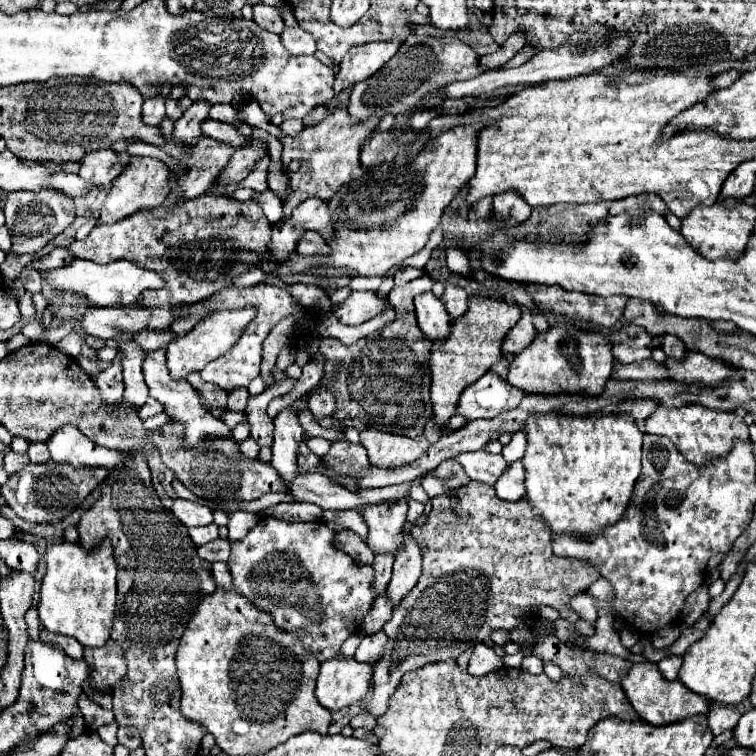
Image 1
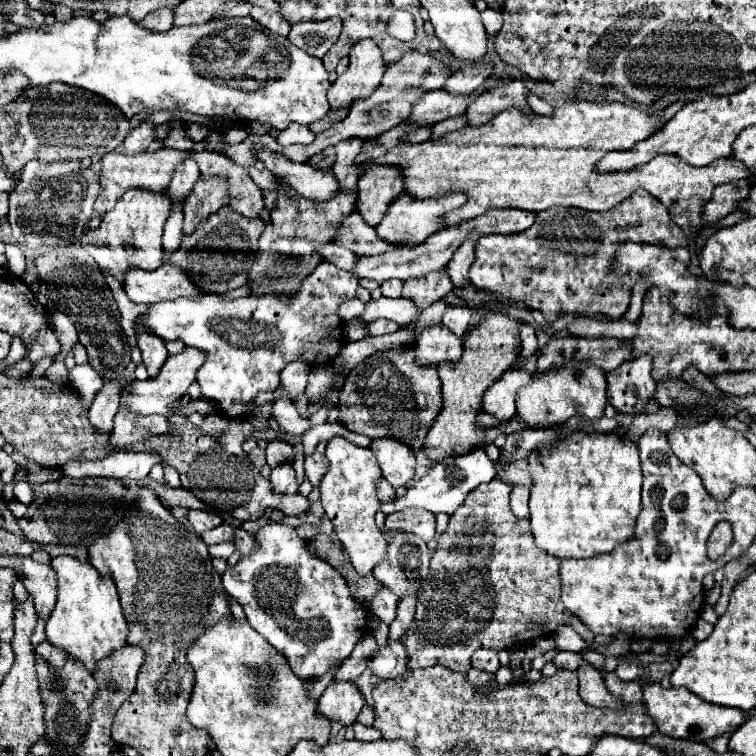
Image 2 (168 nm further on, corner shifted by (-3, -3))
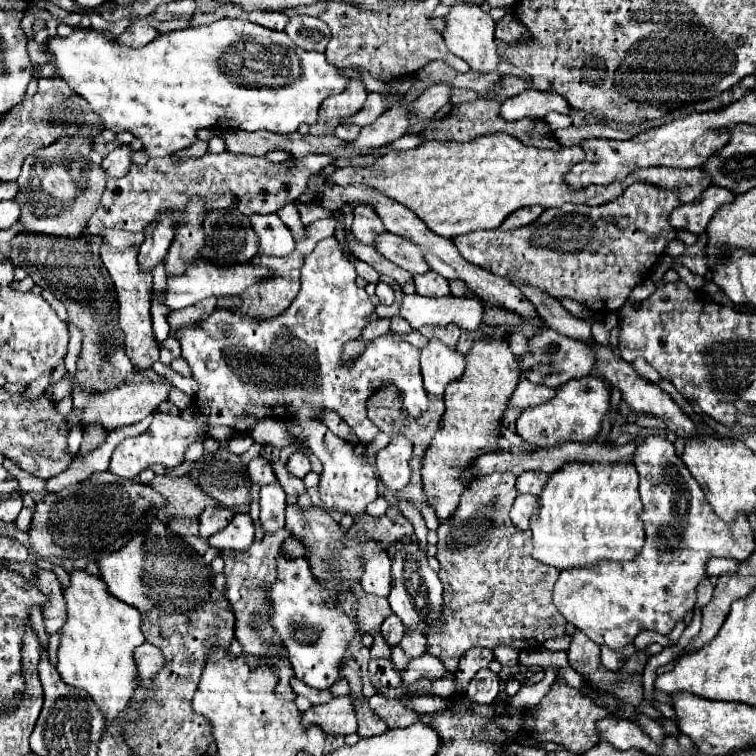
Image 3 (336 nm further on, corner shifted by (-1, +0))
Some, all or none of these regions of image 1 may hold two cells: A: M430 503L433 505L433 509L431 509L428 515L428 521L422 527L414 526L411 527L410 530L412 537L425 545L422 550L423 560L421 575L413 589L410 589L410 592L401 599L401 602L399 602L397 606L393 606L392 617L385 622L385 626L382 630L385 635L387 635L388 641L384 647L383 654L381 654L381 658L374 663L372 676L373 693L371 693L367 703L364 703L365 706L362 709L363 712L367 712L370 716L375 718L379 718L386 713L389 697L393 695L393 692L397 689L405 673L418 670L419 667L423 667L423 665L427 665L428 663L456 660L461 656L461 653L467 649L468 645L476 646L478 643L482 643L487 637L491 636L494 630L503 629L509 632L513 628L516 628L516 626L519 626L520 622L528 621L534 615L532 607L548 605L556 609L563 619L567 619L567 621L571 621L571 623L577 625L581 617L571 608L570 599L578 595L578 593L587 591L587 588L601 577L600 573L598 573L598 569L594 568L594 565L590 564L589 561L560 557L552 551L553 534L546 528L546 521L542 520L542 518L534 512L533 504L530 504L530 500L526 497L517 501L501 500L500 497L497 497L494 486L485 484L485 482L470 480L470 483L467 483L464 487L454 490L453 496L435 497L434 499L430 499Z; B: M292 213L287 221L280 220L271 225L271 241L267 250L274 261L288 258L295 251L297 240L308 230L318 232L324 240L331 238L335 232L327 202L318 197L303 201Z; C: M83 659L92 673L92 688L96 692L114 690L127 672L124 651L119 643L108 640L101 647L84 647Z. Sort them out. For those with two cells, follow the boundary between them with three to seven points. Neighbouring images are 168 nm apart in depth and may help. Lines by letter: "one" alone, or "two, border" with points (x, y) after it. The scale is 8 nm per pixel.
A: one
B: one
C: one

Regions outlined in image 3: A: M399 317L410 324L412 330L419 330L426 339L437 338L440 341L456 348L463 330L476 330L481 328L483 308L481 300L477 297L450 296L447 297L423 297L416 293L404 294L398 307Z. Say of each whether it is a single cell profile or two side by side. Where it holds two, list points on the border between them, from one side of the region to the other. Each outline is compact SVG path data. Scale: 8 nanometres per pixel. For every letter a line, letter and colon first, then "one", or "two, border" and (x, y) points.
A: two, border (418, 329), (425, 324), (455, 322), (462, 330)

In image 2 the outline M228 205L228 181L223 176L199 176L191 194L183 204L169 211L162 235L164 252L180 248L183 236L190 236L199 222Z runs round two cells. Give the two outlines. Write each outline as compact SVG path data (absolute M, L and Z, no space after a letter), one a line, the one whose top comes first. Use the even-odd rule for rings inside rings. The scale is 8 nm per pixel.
M199 176L191 194L183 203L183 236L190 236L199 222L228 205L228 181L223 176Z
M175 204L175 206L171 207L162 235L162 248L164 252L172 252L180 248L180 242L183 239L183 218L183 204Z

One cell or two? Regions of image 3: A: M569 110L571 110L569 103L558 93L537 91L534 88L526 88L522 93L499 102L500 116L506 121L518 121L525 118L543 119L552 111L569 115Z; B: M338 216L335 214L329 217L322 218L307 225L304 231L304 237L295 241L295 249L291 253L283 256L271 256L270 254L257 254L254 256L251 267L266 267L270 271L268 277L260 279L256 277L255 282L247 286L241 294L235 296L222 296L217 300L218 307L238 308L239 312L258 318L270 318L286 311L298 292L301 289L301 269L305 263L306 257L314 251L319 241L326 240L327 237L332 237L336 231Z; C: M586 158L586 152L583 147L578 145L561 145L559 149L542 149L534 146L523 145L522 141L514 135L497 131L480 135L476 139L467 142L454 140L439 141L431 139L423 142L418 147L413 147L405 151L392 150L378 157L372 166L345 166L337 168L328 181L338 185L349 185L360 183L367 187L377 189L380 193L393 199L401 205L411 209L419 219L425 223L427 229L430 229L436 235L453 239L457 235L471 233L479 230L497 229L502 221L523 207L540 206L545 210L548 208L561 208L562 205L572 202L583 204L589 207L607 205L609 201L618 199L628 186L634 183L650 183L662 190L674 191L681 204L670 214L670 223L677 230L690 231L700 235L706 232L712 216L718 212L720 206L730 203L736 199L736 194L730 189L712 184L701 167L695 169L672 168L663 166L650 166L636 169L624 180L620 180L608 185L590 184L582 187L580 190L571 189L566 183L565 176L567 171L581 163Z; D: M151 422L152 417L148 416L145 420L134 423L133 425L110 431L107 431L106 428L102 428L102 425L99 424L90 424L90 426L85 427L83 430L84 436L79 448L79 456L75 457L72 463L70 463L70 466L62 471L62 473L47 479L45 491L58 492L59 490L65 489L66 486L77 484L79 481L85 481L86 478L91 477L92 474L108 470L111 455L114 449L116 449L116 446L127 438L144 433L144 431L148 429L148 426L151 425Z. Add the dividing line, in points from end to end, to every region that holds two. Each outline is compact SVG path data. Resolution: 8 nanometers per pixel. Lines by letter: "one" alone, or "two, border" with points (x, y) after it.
A: one
B: one
C: two, border (711, 184), (691, 201), (680, 204)
D: two, border (109, 431), (97, 447), (79, 456)

